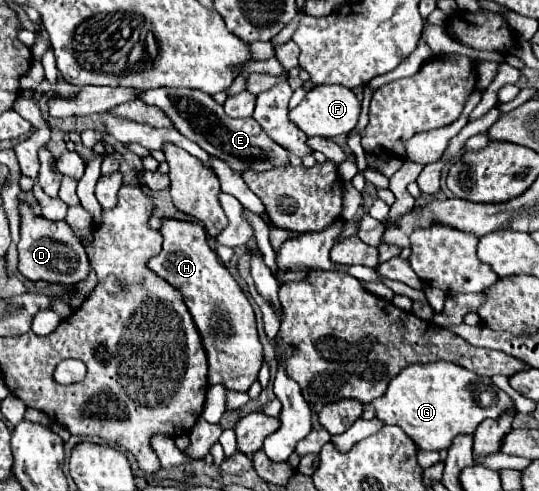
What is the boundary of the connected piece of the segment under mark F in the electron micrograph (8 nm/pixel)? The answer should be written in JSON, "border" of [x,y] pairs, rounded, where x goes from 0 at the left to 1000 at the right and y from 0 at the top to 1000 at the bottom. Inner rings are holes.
{"border":[[[616,171],[616,175],[586,175],[575,183],[564,204],[538,224],[538,248],[545,248],[564,273],[571,277],[597,277],[597,281],[620,281],[631,273],[646,273],[668,236],[668,208],[657,196],[653,183]]]}

